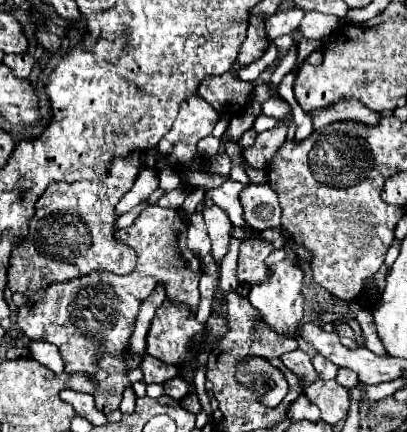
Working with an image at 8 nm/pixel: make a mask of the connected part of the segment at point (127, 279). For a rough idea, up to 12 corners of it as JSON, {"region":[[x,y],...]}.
{"region":[[150,205],[116,239],[138,265],[30,295],[18,327],[96,381],[104,415],[140,367],[126,355],[158,283],[198,307],[178,209]]}

